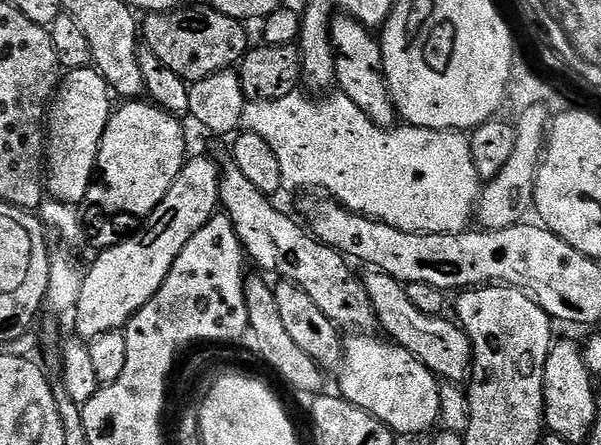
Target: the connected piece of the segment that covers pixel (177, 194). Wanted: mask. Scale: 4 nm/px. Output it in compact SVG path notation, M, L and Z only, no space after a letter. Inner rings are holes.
M191 157L176 176L172 188L168 188L168 196L164 196L150 217L139 225L142 227L131 238L123 237L99 249L102 251L98 259L85 271L80 304L72 315L79 339L89 340L104 336L104 332L122 330L132 315L140 312L140 308L160 292L176 256L184 252L196 231L204 228L219 209L219 177L217 161Z

